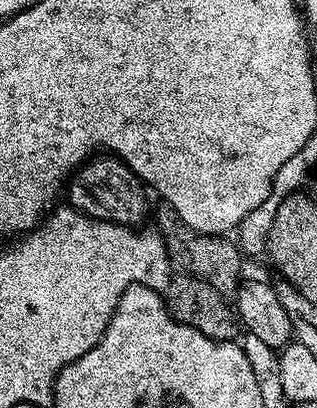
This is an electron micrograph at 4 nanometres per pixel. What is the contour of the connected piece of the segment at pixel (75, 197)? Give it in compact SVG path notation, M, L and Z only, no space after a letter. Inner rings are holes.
M98 155L87 161L69 182L68 193L69 189L69 204L84 215L95 217L97 221L111 221L117 225L138 227L146 217L147 190L128 166L116 156Z

